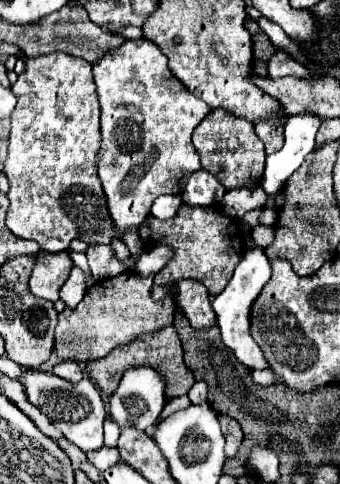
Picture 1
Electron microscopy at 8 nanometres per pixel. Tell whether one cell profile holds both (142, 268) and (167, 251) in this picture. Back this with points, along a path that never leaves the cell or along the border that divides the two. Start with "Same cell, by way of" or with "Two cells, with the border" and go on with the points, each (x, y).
Same cell, by way of (154, 256)

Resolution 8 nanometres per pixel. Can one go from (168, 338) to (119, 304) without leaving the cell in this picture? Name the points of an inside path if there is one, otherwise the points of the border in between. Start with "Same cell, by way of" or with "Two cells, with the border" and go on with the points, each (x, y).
Two cells, with the border (102, 359), (112, 349), (126, 345), (127, 342), (133, 341), (140, 335), (146, 333), (153, 334), (153, 332), (159, 331), (164, 327), (173, 325)

